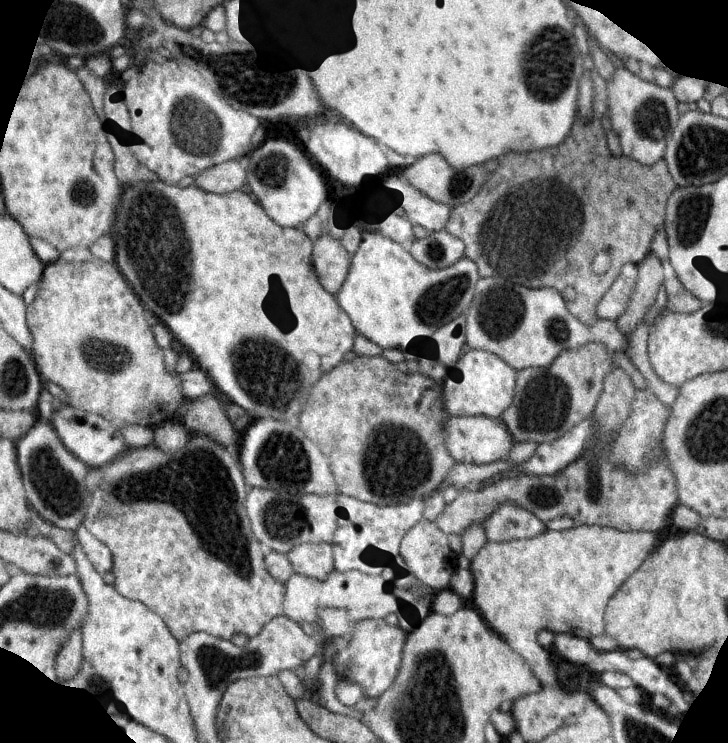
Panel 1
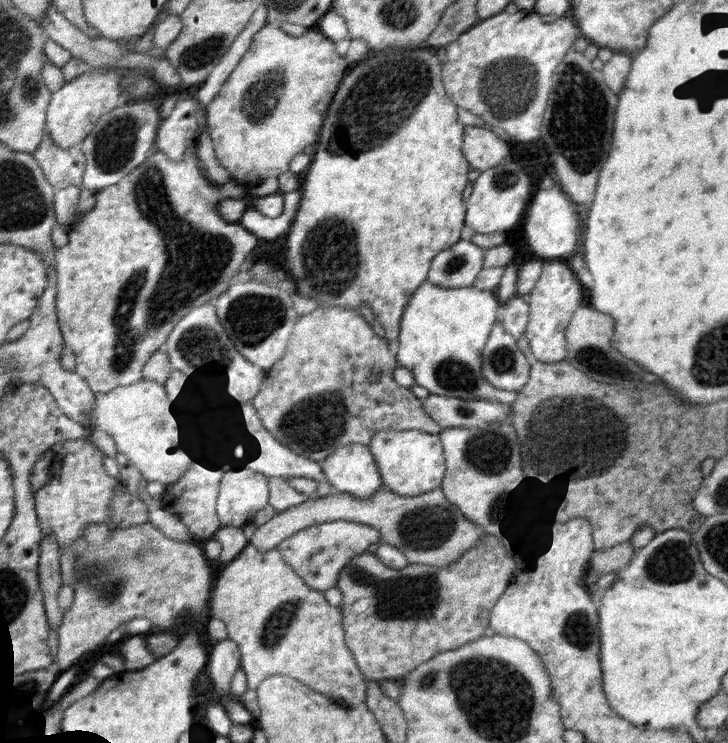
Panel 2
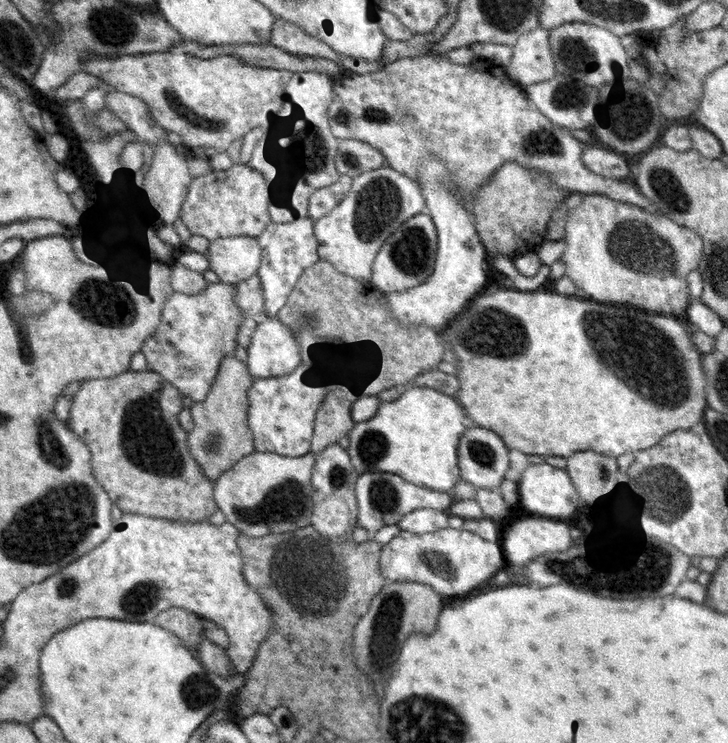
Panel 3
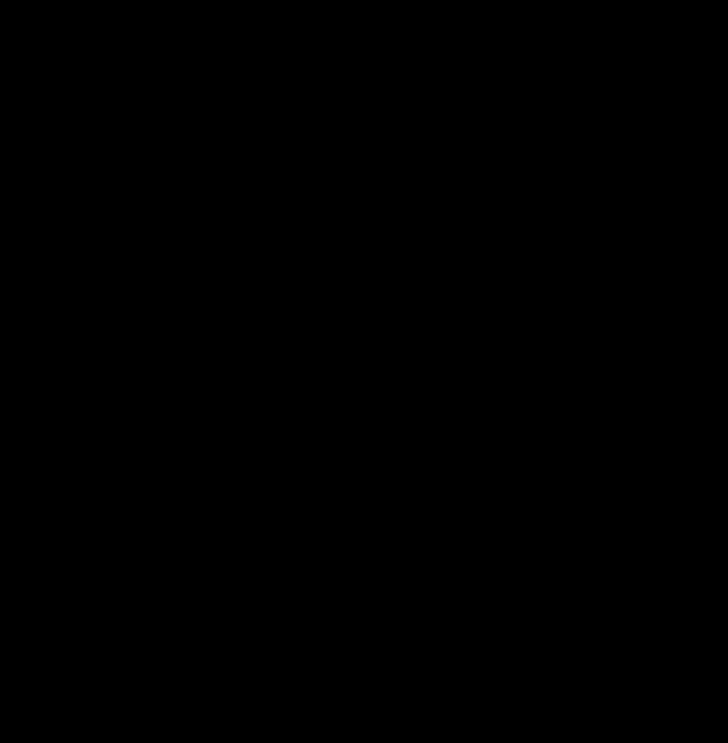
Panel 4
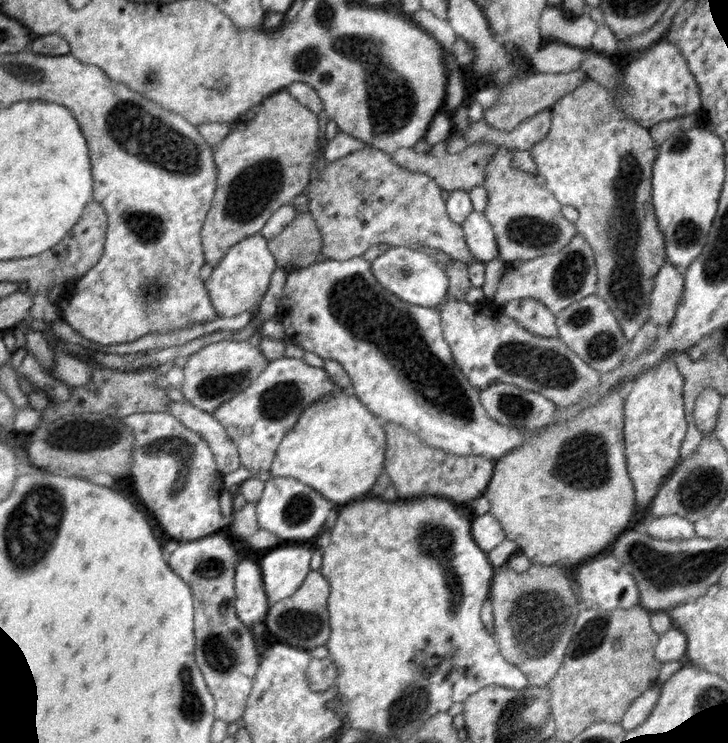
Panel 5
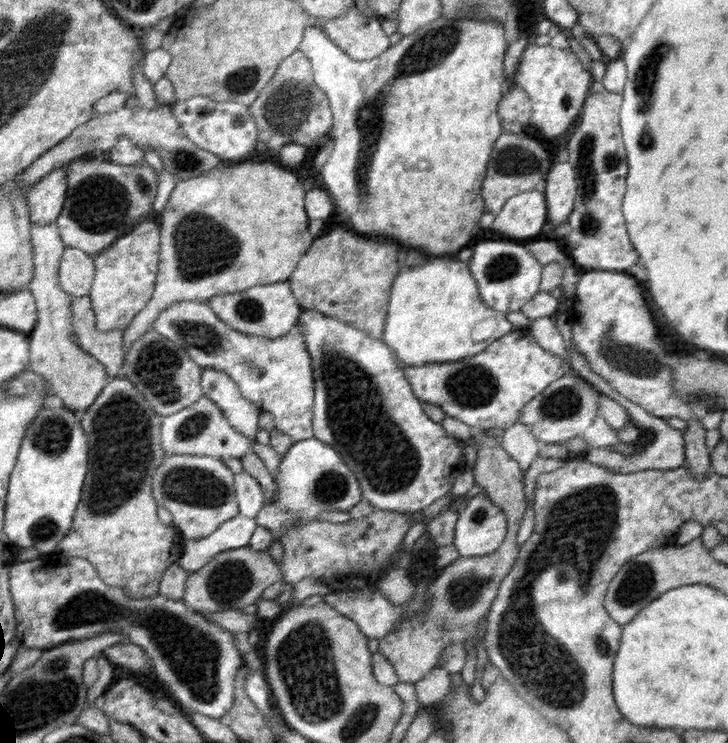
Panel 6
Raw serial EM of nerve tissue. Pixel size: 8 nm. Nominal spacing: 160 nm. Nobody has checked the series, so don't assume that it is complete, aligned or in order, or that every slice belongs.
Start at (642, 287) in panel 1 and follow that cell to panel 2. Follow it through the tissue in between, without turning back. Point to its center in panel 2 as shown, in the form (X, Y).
(614, 560)

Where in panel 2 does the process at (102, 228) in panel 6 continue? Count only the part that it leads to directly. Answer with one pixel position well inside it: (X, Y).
(65, 167)

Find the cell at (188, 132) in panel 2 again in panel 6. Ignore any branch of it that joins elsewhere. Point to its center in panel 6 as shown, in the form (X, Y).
(228, 130)

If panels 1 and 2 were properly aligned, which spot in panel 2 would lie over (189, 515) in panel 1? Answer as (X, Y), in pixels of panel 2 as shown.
(164, 270)

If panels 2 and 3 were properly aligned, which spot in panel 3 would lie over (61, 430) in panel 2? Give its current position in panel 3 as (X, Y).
(283, 74)

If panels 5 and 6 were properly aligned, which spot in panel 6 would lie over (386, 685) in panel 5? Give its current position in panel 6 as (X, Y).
(451, 83)

